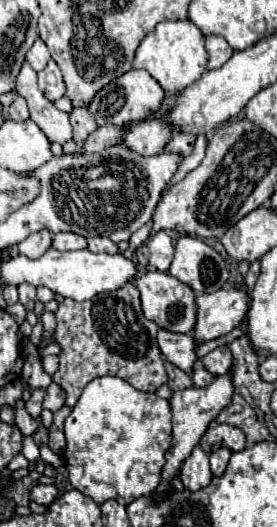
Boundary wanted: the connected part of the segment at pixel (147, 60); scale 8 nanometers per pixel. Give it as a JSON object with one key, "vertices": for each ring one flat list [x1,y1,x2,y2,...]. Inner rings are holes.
{"vertices":[[167,20,159,22,155,30,143,38,135,52,133,68,147,70,167,94,175,94,199,80,199,76,207,70,207,60,209,54,205,50,205,38,199,28,195,28,191,20]]}

